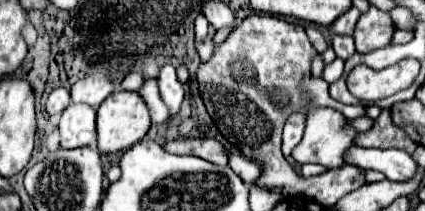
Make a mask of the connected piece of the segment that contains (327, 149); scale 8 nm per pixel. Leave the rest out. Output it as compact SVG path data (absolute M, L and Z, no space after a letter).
M310 108L310 112L306 114L304 138L300 140L298 148L294 148L292 158L298 164L316 162L316 164L322 164L326 168L340 168L340 166L344 166L342 156L354 144L356 134L358 132L346 124L346 118L338 110L334 110L334 108Z

